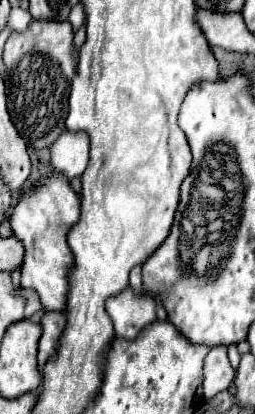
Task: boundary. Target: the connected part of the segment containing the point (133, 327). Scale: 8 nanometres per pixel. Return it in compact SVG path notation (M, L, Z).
M132 288L106 300L106 312L120 340L134 340L140 330L156 320L156 302L150 296L138 296Z

